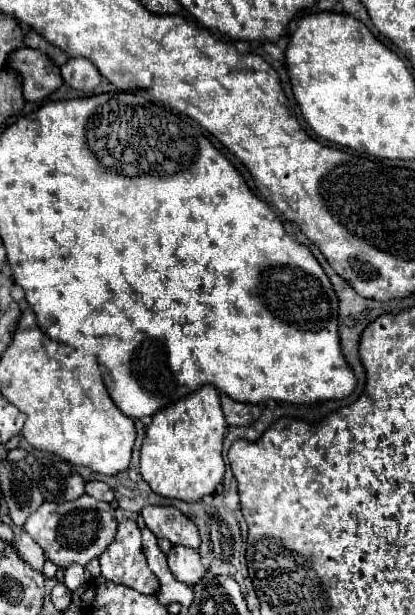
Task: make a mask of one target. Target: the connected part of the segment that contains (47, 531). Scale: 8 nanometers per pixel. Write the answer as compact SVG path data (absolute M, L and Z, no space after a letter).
M82 495L70 503L48 503L44 501L32 517L24 523L24 531L44 549L46 557L60 567L70 563L86 565L90 559L100 557L116 535L116 517L110 503L96 501L90 495Z

